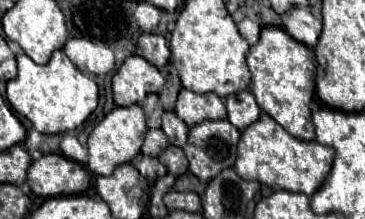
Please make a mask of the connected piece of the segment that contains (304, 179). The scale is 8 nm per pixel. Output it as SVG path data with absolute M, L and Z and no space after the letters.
M262 114L254 124L250 124L238 144L238 158L234 170L244 176L244 180L256 180L272 188L282 188L288 192L302 192L312 196L324 178L328 176L334 162L334 150L316 140L304 142L290 136L272 116Z

